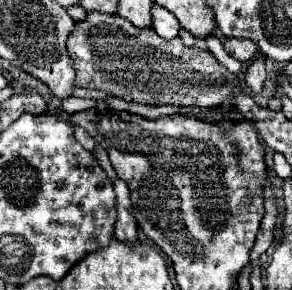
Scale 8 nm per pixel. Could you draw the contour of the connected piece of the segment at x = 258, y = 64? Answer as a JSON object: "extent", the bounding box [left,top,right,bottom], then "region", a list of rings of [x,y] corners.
{"extent":[246,57,266,93],"region":[[[258,57],[248,69],[246,69],[246,85],[254,93],[262,93],[266,81],[266,69],[264,69],[264,57]]]}

